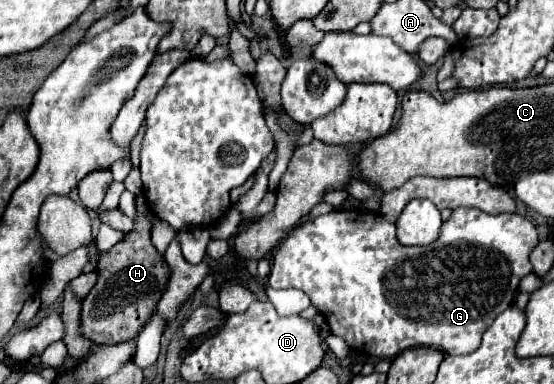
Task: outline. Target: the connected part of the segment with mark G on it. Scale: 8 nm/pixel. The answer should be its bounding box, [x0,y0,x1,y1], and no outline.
[268,209,538,359]

